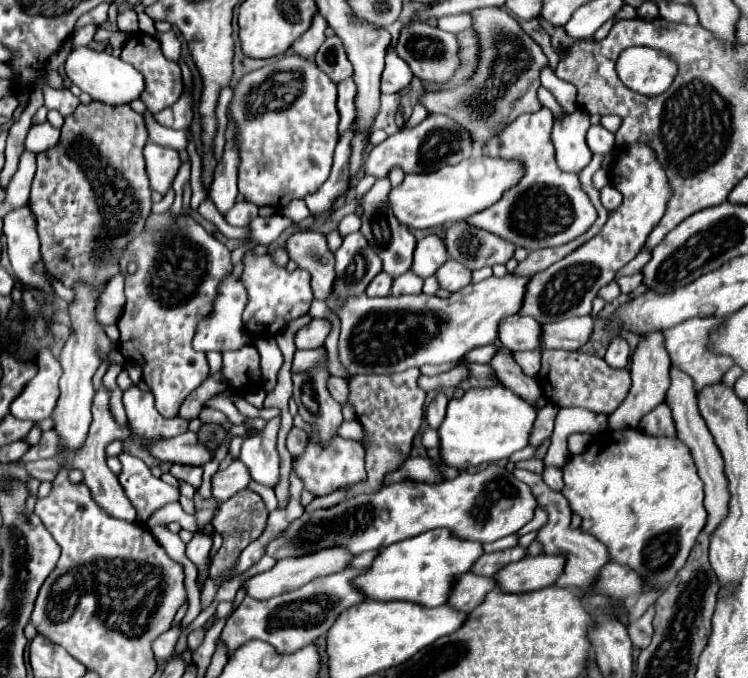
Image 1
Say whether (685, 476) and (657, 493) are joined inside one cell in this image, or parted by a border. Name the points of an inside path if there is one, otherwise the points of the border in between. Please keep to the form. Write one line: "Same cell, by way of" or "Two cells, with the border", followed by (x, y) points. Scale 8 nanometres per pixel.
Same cell, by way of (661, 486)

